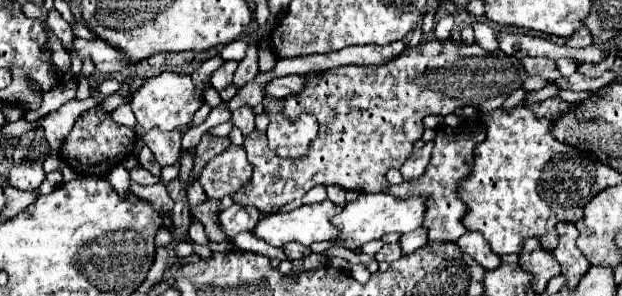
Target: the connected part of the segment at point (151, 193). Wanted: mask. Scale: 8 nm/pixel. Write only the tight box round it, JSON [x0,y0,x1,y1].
[130,181,172,229]

